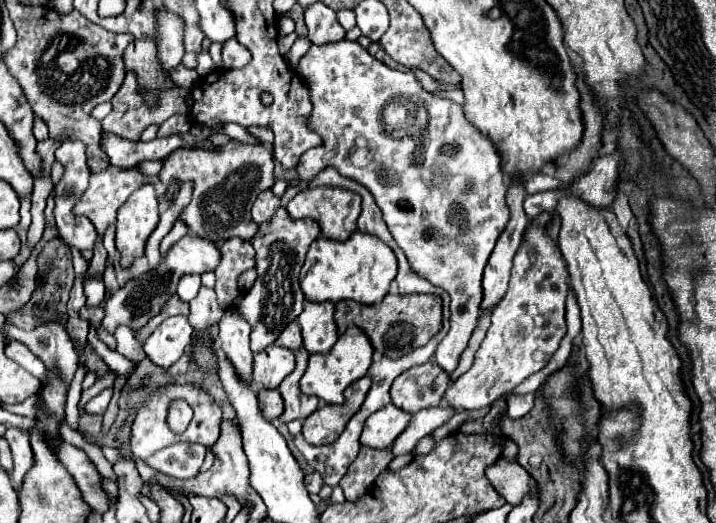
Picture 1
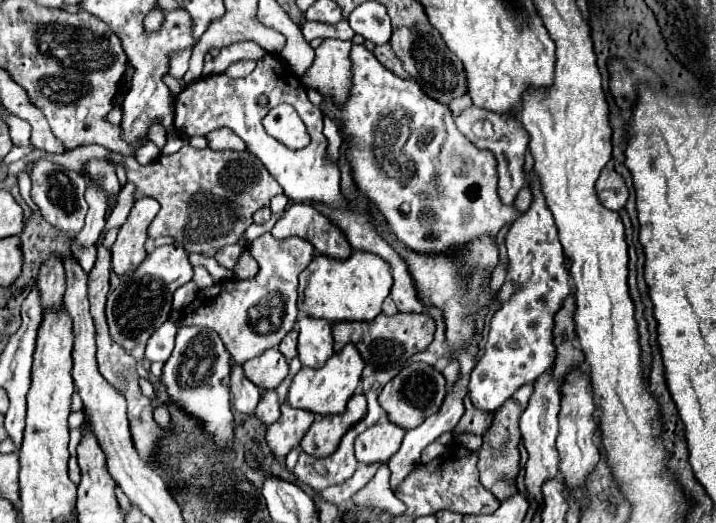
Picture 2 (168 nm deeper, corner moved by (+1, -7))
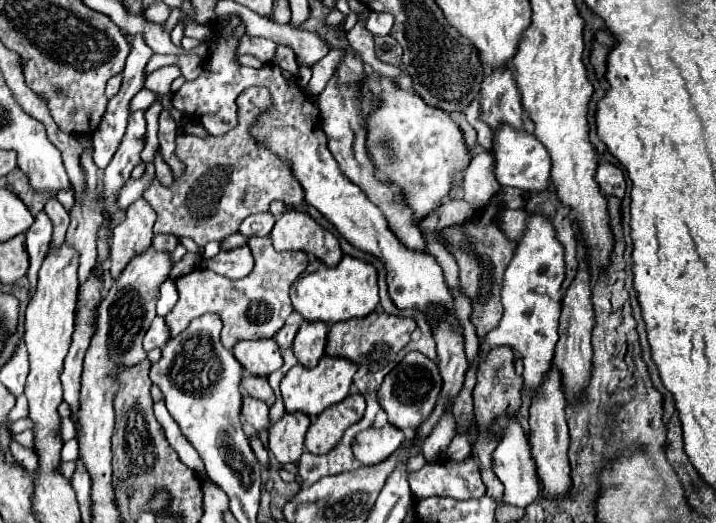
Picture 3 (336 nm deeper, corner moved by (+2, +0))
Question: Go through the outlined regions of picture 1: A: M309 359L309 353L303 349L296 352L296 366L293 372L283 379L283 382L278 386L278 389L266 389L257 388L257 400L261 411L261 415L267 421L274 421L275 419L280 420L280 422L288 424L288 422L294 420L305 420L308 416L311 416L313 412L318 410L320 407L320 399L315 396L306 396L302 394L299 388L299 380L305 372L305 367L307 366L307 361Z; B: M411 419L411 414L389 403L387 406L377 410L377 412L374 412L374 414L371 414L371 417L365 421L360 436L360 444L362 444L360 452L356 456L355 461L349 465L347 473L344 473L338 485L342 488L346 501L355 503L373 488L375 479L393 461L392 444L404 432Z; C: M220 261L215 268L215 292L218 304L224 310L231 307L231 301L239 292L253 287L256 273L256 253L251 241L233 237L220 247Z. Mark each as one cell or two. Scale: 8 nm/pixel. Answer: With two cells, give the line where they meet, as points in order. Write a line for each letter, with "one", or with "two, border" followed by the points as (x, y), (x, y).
A: two, border (278, 389), (283, 400), (282, 412), (278, 419)
B: two, border (362, 447), (377, 448), (391, 449)
C: two, border (255, 267), (250, 267), (238, 277), (237, 287), (240, 291)

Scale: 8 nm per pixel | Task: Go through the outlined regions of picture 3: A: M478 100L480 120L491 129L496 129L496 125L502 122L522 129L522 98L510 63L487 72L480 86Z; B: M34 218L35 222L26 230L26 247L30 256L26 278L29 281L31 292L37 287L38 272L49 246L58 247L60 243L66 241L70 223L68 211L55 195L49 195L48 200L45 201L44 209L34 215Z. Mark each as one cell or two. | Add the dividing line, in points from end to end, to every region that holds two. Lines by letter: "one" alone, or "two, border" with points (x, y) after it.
A: one
B: two, border (44, 208), (52, 224), (50, 244)

